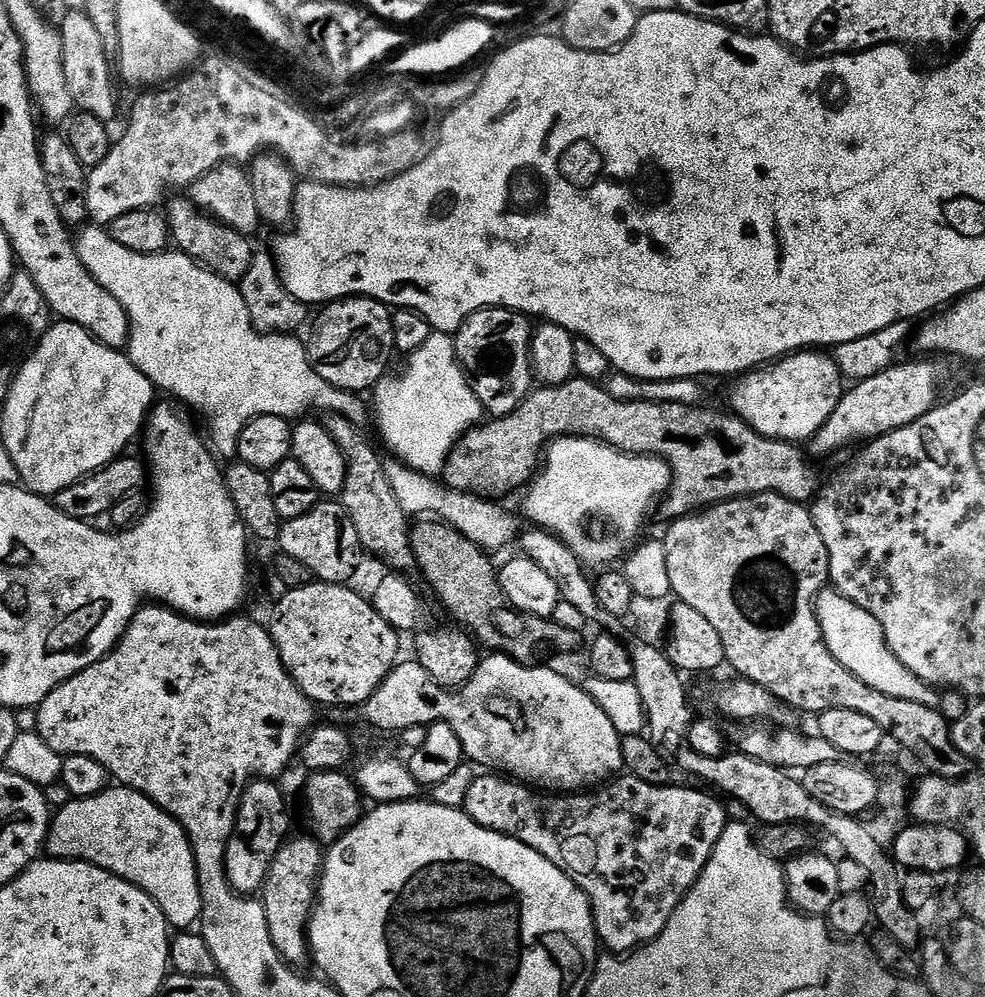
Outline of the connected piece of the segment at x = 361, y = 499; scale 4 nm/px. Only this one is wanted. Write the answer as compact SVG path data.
M328 414L323 417L322 423L324 429L330 433L334 442L338 444L347 461L348 476L344 479L344 488L342 491L342 507L348 513L350 522L354 522L354 530L358 530L358 538L360 539L361 549L365 553L369 552L372 556L377 556L380 560L385 560L389 564L389 569L402 570L398 568L413 567L413 559L411 554L411 546L409 544L409 519L404 515L402 506L398 506L398 498L394 498L394 494L388 485L388 479L384 477L385 463L380 462L380 456L374 449L368 445L368 440L363 436L361 429L357 425L352 424L346 417L335 414Z

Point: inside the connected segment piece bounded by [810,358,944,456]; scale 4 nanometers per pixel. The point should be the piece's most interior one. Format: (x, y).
(897, 395)

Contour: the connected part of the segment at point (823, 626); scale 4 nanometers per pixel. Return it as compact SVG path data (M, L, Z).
M834 590L827 591L820 592L816 596L816 620L820 623L818 636L826 651L850 674L860 678L866 686L870 686L874 690L882 690L882 694L890 694L890 698L906 698L910 702L935 705L938 696L933 685L924 684L914 674L907 672L885 651L881 641L875 635L872 637L868 633L869 625L861 613L860 607L852 601L842 598Z

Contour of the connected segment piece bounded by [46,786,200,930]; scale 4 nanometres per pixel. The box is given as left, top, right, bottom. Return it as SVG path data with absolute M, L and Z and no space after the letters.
M109 786L103 792L94 794L93 796L82 796L72 798L67 801L69 804L61 810L60 813L51 817L48 826L48 839L46 841L46 852L49 857L58 860L84 860L87 864L98 866L102 870L106 870L110 874L114 874L118 878L122 878L126 882L130 882L134 886L138 886L147 896L154 898L156 905L164 911L164 919L169 925L176 930L188 930L193 927L200 919L200 887L198 886L198 878L196 877L196 859L192 853L192 843L188 840L188 835L184 833L184 828L170 814L166 814L155 804L150 798L146 798L141 792L135 792L132 788L123 786Z

